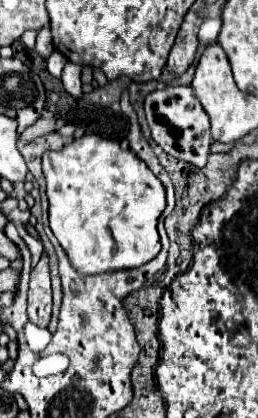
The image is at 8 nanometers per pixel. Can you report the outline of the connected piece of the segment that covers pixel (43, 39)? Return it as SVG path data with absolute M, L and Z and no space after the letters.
M47 24L47 26L43 26L43 28L39 30L35 50L37 50L43 58L49 58L49 54L55 50L55 48L53 48L53 44L51 44L51 26L49 26L49 24Z

